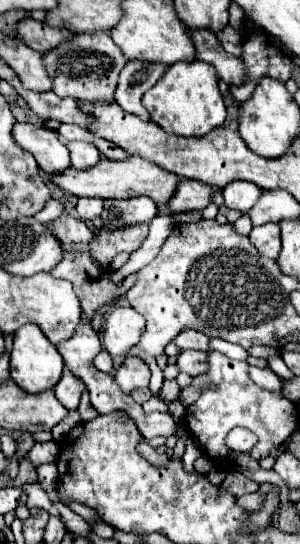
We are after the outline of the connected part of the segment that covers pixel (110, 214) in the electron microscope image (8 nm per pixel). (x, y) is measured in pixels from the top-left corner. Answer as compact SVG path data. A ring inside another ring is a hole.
M148 197L108 199L104 203L102 221L106 227L126 227L136 223L150 223L156 215L156 203L152 203Z

